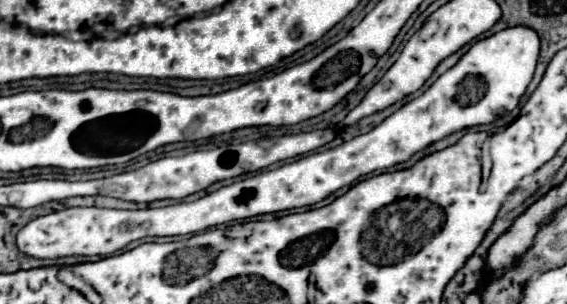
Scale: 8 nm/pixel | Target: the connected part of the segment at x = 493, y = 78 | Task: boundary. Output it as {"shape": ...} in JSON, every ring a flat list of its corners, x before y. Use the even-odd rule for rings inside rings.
{"shape":[[507,28,501,30,489,38,479,40,477,44,471,46,471,50,443,76,439,76,429,90,425,90,419,98,407,102,401,106,395,114,385,118,379,126,375,126,371,132,361,134,349,142,343,142,331,150,317,152,303,156,295,162,289,162,285,166,279,166,275,170,267,170,261,174,255,174,245,180,237,180,229,186,223,186,211,194,205,194,199,200,193,202,181,202,173,204,167,208,157,208,157,210,107,210,107,208,67,208,61,212,53,212,47,216,41,216,33,222,29,222,21,232,17,234,17,246,21,252,33,258,63,258,63,256,109,256,121,248,125,248,129,242,139,240,143,236,177,236,177,234,197,234,201,230,227,224,233,220,245,220,253,218,259,214,271,214,271,212,281,212,281,210,291,210,291,208,303,208,317,204,325,200,329,194,343,186,351,186,357,182,361,176,371,174,375,170,385,170,391,166,397,166,401,162,407,162,415,152,425,150,433,142,439,142,459,130,481,126,481,124,491,124,503,110,511,112,519,104,521,96,525,94,539,56,539,40,537,32,529,32,529,28]]}

